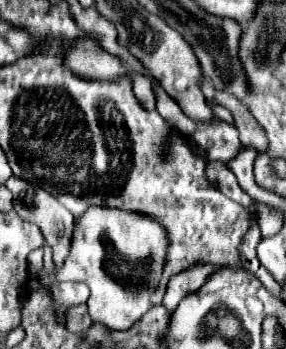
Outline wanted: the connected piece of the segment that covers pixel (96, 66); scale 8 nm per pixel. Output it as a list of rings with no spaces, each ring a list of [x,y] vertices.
[[[79,41],[67,55],[65,63],[83,79],[115,79],[119,75],[129,75],[123,65],[113,55],[107,55],[95,41]]]

